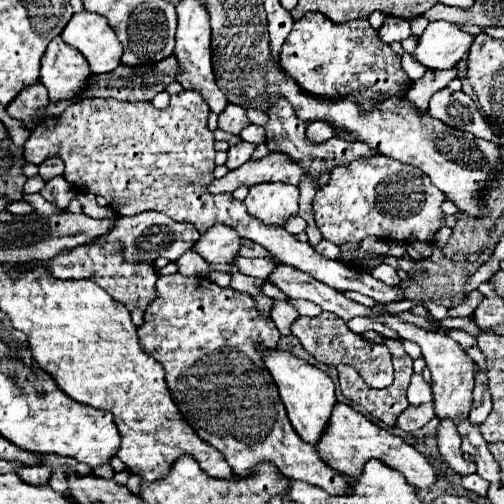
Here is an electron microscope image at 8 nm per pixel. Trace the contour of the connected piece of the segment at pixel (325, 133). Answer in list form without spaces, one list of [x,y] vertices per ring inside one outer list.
[[[312,122],[306,128],[306,138],[310,138],[310,142],[326,142],[332,136],[334,136],[334,130],[326,122]]]

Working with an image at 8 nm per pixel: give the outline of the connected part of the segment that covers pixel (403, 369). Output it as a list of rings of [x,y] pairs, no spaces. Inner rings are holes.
[[[366,330],[362,332],[362,336],[370,342],[384,342],[388,348],[390,348],[390,354],[392,354],[392,360],[394,360],[394,382],[392,386],[384,388],[384,390],[372,390],[370,386],[364,386],[364,380],[358,378],[340,378],[340,386],[342,386],[342,394],[352,400],[354,404],[360,404],[366,412],[370,412],[374,418],[378,418],[380,422],[384,422],[386,426],[396,426],[396,420],[398,416],[408,408],[408,400],[406,400],[406,390],[408,390],[408,384],[410,384],[410,376],[412,376],[412,358],[406,354],[406,350],[402,348],[402,344],[398,340],[388,340],[384,338],[382,334],[374,332],[374,330]]]

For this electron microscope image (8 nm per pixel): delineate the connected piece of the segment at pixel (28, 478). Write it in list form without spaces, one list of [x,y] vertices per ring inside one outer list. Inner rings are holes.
[[[26,466],[26,468],[18,470],[18,476],[26,484],[42,486],[42,484],[48,484],[48,480],[52,476],[52,468],[48,468],[48,466]]]

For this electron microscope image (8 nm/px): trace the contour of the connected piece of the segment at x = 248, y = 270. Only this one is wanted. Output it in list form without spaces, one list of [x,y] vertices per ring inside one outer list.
[[[238,256],[234,260],[234,264],[238,266],[238,270],[242,270],[242,274],[248,274],[248,276],[254,276],[254,278],[268,278],[270,270],[276,268],[274,262],[266,260],[266,258],[254,258],[254,260],[248,260],[248,258],[242,258]]]

